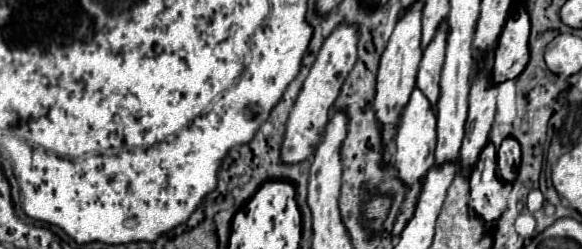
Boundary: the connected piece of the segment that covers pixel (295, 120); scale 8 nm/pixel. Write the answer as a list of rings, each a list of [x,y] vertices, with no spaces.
[[[343,22],[323,42],[323,46],[317,54],[317,60],[311,66],[311,72],[303,84],[303,90],[291,110],[287,130],[285,130],[285,140],[281,146],[283,162],[297,164],[301,160],[307,160],[315,152],[315,148],[321,140],[321,128],[329,122],[329,108],[333,106],[347,74],[353,70],[353,66],[357,62],[357,40],[359,40],[359,24]]]

